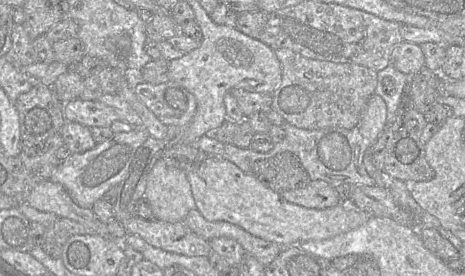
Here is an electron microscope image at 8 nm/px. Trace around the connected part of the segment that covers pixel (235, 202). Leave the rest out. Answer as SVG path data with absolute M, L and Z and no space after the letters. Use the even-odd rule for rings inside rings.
M209 155L200 164L186 170L196 209L207 221L229 222L253 236L283 247L346 233L362 226L371 217L367 212L347 203L326 209L305 208L290 203L282 195L266 187L252 173L243 172L221 157Z

